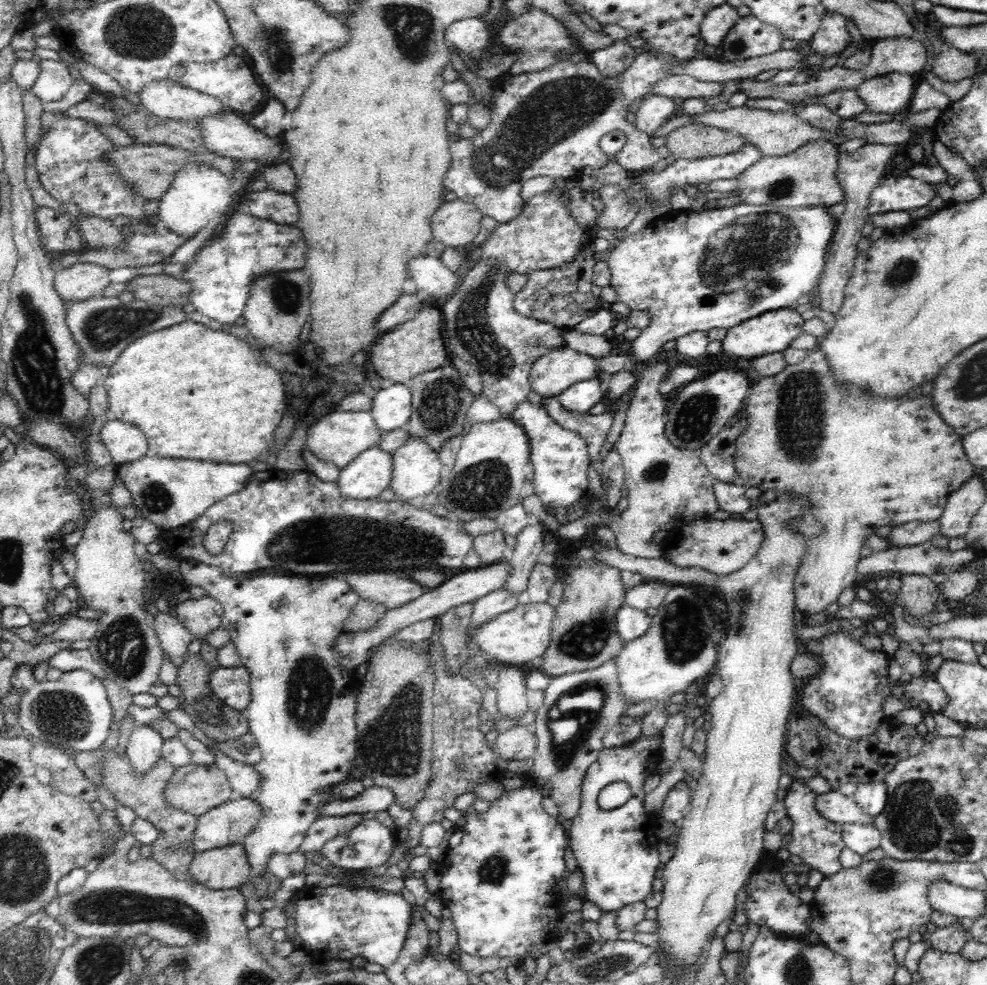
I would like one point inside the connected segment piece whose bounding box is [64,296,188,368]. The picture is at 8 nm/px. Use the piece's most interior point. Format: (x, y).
(102, 326)

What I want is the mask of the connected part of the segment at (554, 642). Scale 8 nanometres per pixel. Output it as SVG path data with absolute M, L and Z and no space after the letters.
M594 555L582 558L570 570L573 570L572 581L563 586L564 595L552 620L551 641L539 666L542 672L552 677L596 669L616 658L625 644L616 626L616 618L627 594L620 577L621 570L597 561Z

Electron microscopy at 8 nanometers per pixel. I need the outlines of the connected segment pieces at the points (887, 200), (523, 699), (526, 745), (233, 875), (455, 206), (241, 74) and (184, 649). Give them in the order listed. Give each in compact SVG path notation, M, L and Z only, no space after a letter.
M946 175L940 183L922 181L911 176L882 178L874 187L868 200L870 214L884 214L898 210L910 211L913 208L927 206L928 202L938 196L938 187L948 184L954 188L959 184L956 175Z
M517 665L504 667L498 676L497 707L504 718L514 720L529 710L524 674Z
M516 725L500 732L496 742L488 742L488 747L492 753L506 761L532 758L538 751L537 736L532 725Z
M241 843L210 848L194 855L189 866L192 879L210 890L238 889L248 880L249 862Z
M460 199L444 201L431 218L433 240L445 247L466 247L479 233L482 218L472 203Z
M225 55L217 62L186 62L176 64L169 70L169 78L180 85L199 90L202 94L217 98L233 112L252 112L264 102L264 90L258 86L249 56Z
M166 596L158 598L156 602L158 613L154 616L153 629L168 660L179 669L187 660L188 646L195 638L176 617L170 615L168 604Z

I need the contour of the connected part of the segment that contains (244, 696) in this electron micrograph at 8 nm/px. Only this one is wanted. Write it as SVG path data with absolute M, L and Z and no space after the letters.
M220 667L210 674L212 694L222 699L229 708L245 712L251 700L250 673L246 667Z

